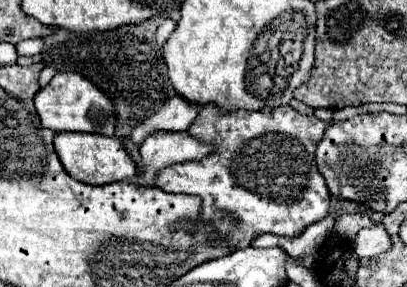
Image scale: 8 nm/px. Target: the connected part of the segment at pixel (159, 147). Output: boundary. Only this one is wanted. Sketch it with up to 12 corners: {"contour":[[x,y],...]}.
{"contour":[[184,133],[150,135],[140,145],[152,185],[158,169],[204,159],[214,147]]}

